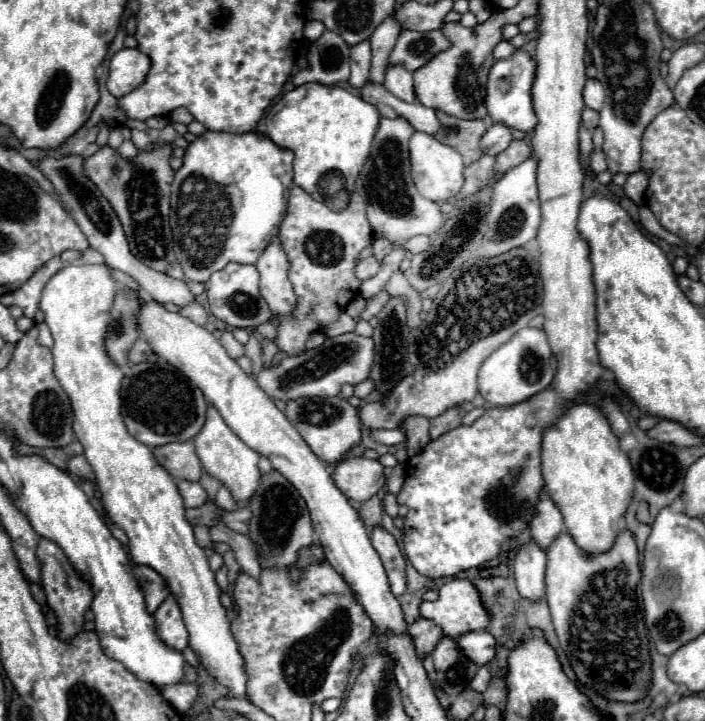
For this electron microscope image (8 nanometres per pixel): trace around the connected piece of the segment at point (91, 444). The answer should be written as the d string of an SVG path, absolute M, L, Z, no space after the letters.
M71 264L61 268L41 294L45 324L55 340L55 376L65 388L73 408L73 432L83 444L85 458L95 472L107 518L129 538L131 560L153 568L165 578L183 612L183 622L189 632L189 648L199 654L207 674L227 688L229 698L249 700L245 660L233 638L227 610L219 600L221 590L215 572L211 572L207 554L195 542L193 526L185 518L185 506L177 484L155 462L151 448L131 438L123 424L119 396L123 372L103 350L115 292L117 284L107 266Z

